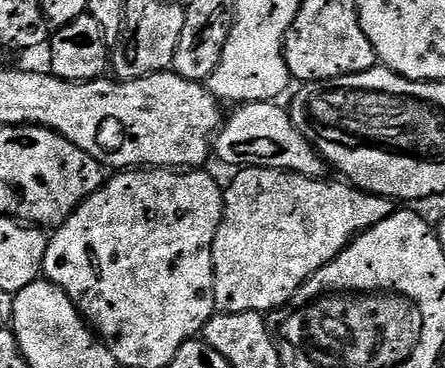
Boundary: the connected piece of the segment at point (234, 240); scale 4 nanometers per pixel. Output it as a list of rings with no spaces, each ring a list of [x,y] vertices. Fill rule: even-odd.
[[[242,168],[235,172],[234,181],[224,188],[222,221],[212,246],[214,307],[218,312],[267,314],[273,308],[285,309],[309,276],[339,256],[354,237],[396,211],[395,201],[387,196],[363,192],[349,182],[333,184],[327,178],[285,172],[282,168]]]

